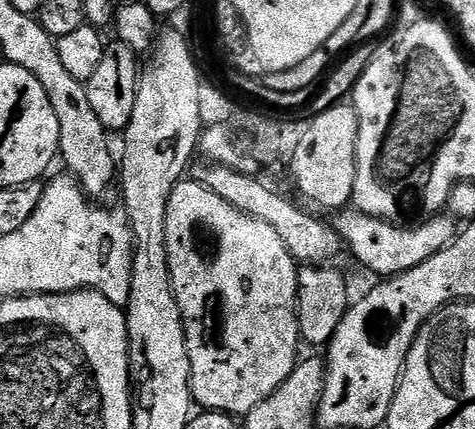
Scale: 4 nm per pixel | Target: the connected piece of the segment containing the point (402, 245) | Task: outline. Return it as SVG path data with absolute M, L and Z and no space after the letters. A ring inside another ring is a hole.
M347 207L337 214L336 228L342 237L345 248L366 269L371 269L378 275L393 275L403 273L436 255L446 248L456 236L456 221L450 215L434 215L423 220L415 229L405 229L405 224L393 221L383 221L362 213L359 209Z

